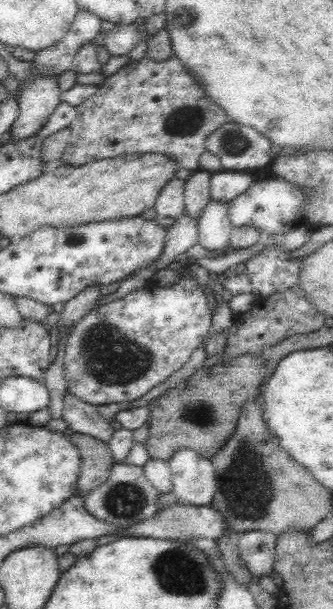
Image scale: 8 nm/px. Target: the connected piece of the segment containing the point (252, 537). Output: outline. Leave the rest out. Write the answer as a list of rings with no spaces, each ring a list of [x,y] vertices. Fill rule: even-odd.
[[[248,530],[240,533],[239,556],[254,577],[268,575],[276,560],[277,534],[266,530]]]

